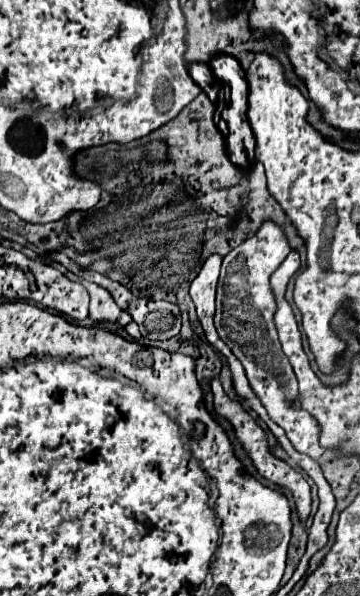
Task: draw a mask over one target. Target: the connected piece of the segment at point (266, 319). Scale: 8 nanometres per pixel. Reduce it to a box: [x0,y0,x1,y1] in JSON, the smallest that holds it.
[215,221,323,459]

